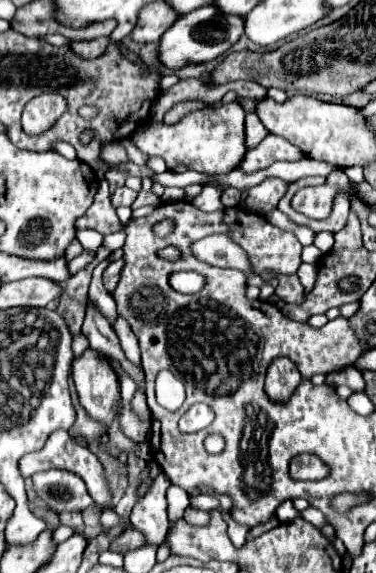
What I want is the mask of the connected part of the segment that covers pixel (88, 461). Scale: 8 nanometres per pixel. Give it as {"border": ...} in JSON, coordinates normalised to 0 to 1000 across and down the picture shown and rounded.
{"border":[[[176,750],[138,754],[133,764],[128,764],[122,782],[112,782],[112,789],[85,789],[85,792],[59,796],[53,806],[48,806],[48,817],[53,817],[53,827],[64,834],[85,831],[90,824],[112,824],[112,820],[181,820],[181,824],[197,824],[223,838],[223,845],[234,848],[234,859],[239,859],[239,866],[255,880],[271,880],[271,883],[293,880],[293,859],[287,859],[282,841],[277,841],[277,820],[271,820],[266,803],[234,782],[207,778]]]}

